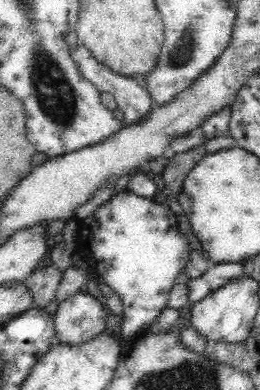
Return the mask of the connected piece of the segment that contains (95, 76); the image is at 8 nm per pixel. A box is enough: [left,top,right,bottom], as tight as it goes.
[69,44,153,125]

